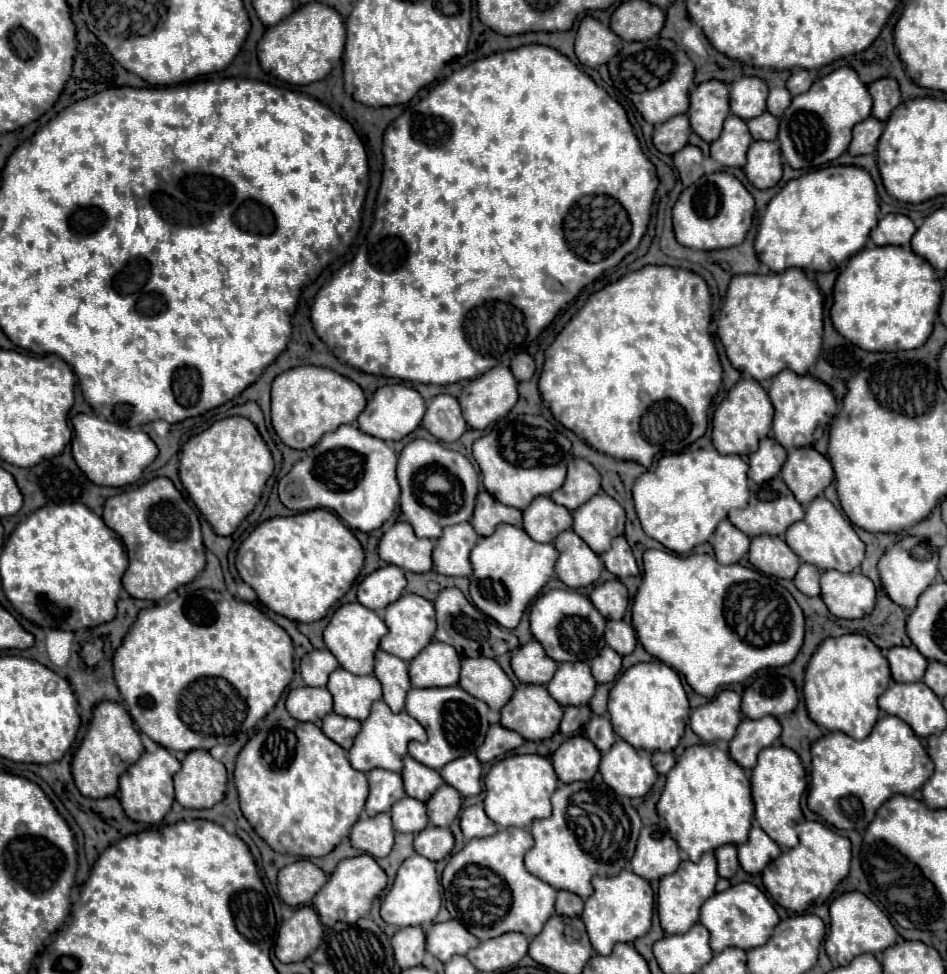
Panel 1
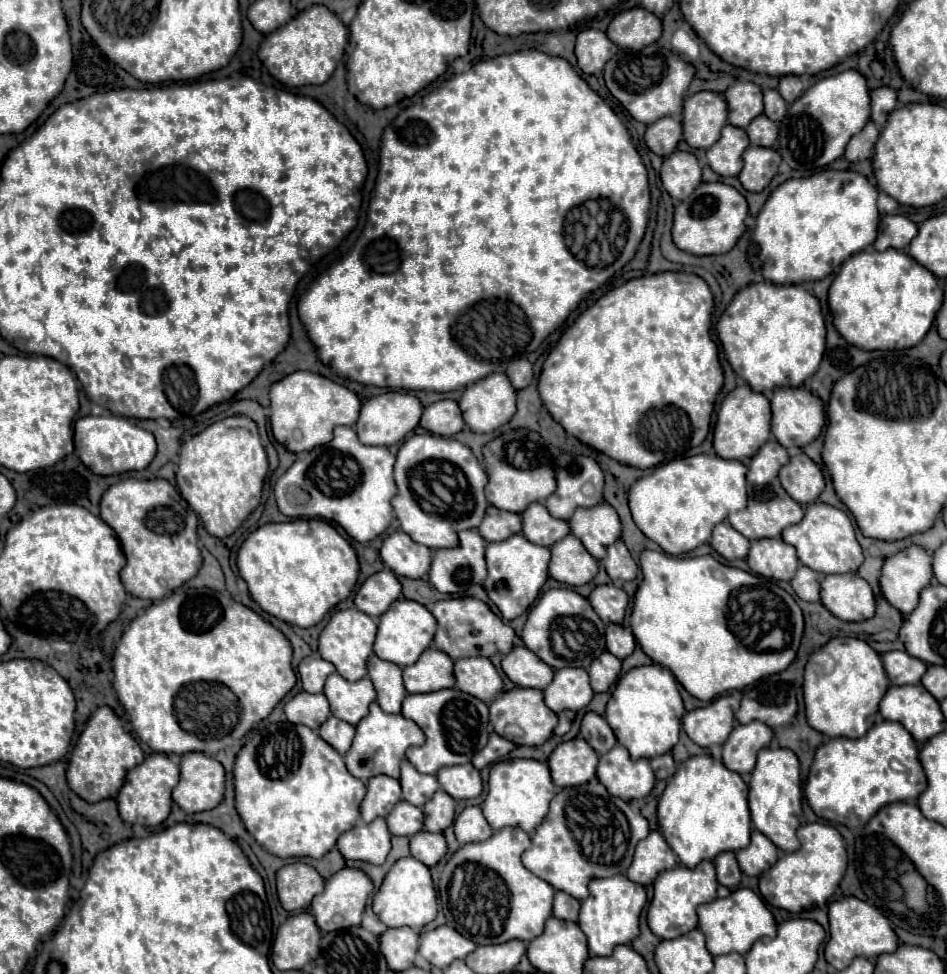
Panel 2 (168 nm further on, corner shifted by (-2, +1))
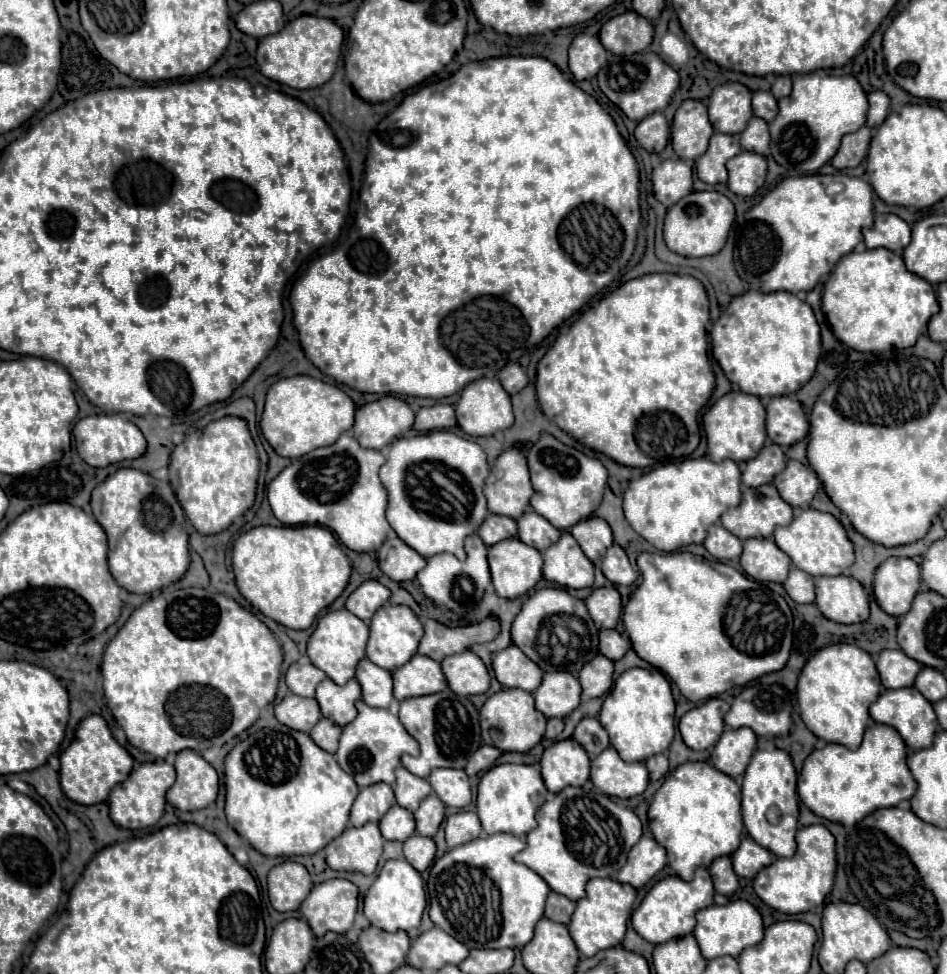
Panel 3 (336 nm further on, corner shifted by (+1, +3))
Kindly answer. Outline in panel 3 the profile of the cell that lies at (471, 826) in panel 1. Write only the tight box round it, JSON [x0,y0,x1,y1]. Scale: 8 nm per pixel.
[446,811,484,847]

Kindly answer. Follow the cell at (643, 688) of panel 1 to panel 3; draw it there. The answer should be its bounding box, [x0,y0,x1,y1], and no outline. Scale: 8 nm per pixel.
[598,669,674,763]

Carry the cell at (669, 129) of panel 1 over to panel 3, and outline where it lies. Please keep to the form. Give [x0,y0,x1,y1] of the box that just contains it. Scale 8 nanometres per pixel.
[634,113,670,153]

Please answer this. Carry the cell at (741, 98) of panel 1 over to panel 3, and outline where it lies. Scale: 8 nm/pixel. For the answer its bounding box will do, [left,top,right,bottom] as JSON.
[708,83,752,133]

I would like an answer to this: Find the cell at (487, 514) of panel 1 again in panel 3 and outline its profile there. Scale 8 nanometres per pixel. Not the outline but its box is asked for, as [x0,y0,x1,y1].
[478,515,516,547]

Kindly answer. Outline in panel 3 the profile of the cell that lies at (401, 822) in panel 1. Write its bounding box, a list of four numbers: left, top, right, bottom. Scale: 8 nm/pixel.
[380,805,414,841]

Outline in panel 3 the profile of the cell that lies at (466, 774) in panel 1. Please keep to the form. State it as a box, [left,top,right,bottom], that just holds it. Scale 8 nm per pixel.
[428,769,472,807]

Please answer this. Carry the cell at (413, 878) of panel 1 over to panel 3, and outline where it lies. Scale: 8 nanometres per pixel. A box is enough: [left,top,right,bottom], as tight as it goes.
[364,859,426,931]

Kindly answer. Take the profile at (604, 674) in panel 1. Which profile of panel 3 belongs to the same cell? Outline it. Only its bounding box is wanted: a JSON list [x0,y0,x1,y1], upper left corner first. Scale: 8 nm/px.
[578,655,614,697]

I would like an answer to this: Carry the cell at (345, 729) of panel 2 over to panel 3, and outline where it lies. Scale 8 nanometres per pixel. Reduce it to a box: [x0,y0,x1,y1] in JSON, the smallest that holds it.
[310,719,342,753]

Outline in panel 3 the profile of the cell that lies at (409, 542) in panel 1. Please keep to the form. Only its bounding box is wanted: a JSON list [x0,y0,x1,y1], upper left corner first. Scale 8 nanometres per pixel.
[378,537,426,581]

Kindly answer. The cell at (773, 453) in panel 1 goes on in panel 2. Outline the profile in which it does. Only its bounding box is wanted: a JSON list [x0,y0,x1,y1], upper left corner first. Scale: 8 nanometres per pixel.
[747,439,789,485]

